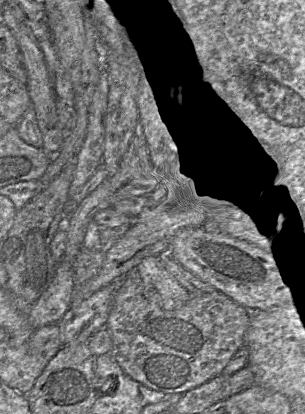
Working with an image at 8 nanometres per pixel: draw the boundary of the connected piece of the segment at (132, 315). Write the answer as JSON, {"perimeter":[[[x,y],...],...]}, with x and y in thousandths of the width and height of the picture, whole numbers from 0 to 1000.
{"perimeter":[[[449,643],[416,657],[407,664],[407,679],[393,696],[384,700],[374,720],[367,744],[361,749],[344,790],[354,795],[364,819],[367,819],[367,843],[357,855],[364,855],[403,899],[426,908],[433,915],[459,923],[479,935],[528,944],[541,954],[574,952],[574,949],[607,949],[679,920],[728,903],[731,891],[748,879],[754,867],[770,857],[774,850],[800,833],[800,812],[807,797],[816,787],[816,751],[803,742],[790,739],[741,710],[725,703],[702,700],[695,705],[675,705],[652,713],[630,713],[620,717],[616,727],[593,742],[567,749],[544,749],[525,739],[525,734],[492,715],[475,684],[459,669]]]}

